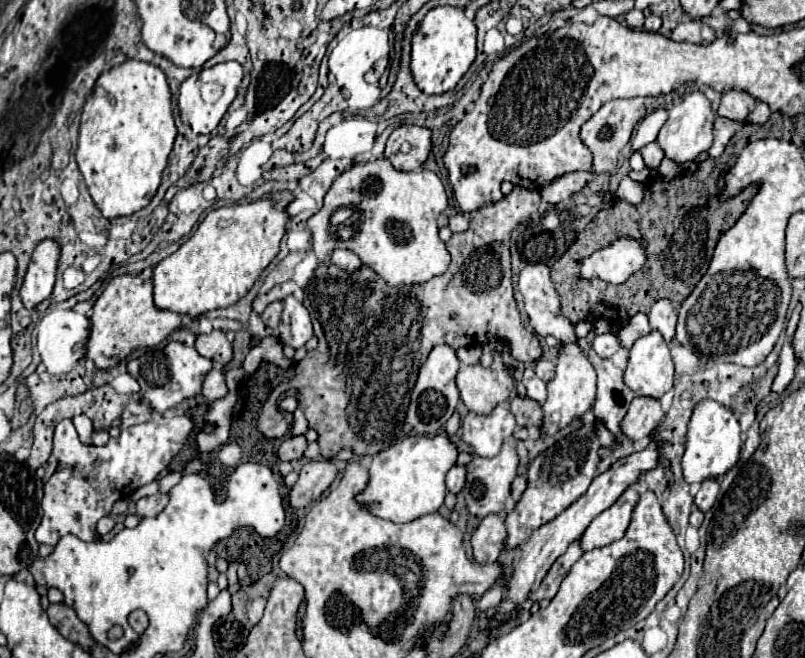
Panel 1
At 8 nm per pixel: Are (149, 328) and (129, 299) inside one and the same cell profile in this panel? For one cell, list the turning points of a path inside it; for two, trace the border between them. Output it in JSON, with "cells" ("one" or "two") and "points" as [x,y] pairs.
{"cells":"one","points":[[130,315]]}

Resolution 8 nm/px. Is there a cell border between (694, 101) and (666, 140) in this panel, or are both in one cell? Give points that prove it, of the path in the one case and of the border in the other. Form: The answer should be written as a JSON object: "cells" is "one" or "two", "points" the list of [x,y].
{"cells":"one","points":[[677,137]]}

